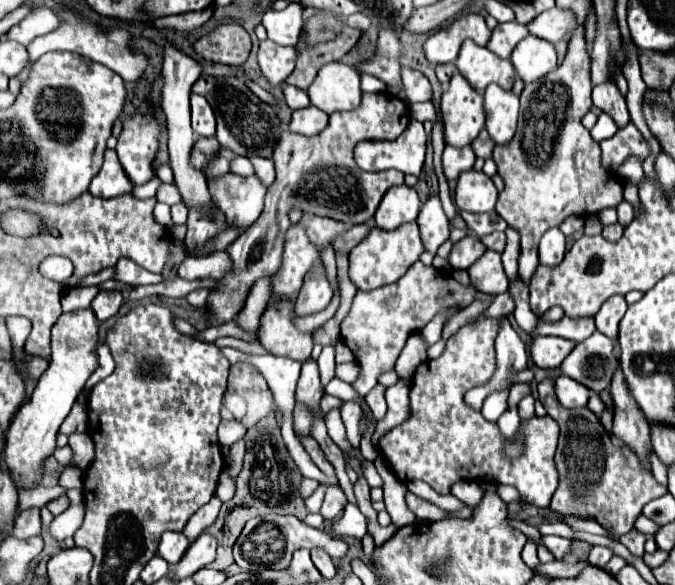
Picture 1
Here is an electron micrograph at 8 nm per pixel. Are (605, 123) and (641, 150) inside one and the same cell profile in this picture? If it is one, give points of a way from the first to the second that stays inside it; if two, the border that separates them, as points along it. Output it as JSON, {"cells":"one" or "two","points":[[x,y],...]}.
{"cells":"two","points":[[599,142],[605,141],[606,139],[613,137],[619,131],[619,128]]}

